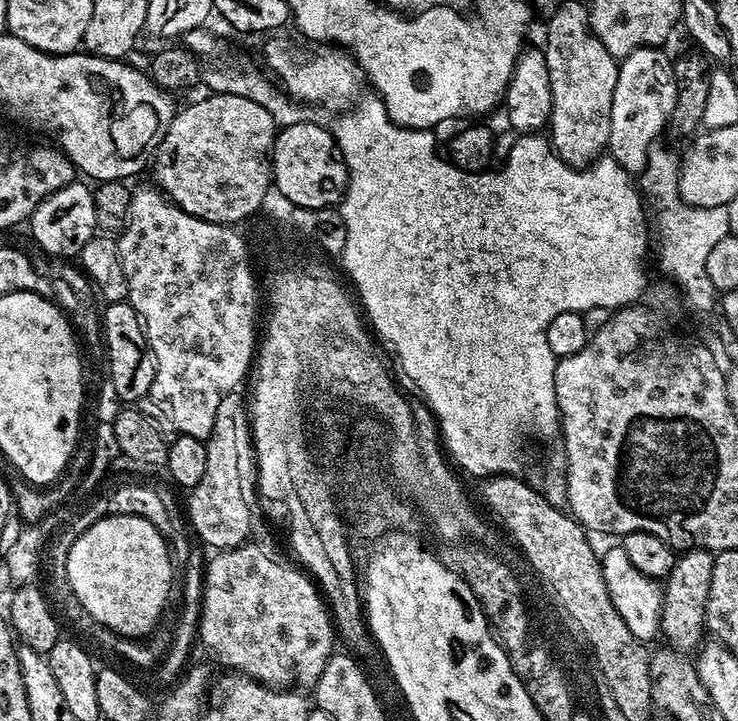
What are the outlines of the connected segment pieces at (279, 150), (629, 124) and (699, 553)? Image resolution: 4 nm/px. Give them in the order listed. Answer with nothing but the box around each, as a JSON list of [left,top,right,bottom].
[[272,122,348,208],[608,47,676,174],[660,550,716,650]]

